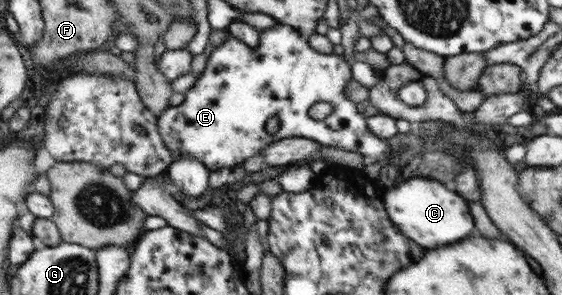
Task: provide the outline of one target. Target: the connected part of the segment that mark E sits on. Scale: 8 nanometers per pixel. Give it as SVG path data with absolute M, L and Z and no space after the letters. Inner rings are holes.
M275 22L275 24L274 27L260 32L261 42L256 49L251 48L251 46L245 44L242 40L230 35L226 42L210 53L207 68L202 72L201 76L198 77L194 85L184 94L186 97L183 102L180 105L169 107L158 117L159 130L162 133L163 140L166 141L167 148L169 148L173 154L173 161L179 161L179 159L191 155L191 157L195 157L195 159L199 159L199 161L205 164L211 172L213 172L213 170L221 170L221 168L231 169L234 166L241 165L249 158L262 155L263 152L266 151L266 148L270 147L270 144L273 144L275 141L281 139L303 138L314 140L319 145L331 151L333 148L338 148L343 150L343 152L357 152L357 154L361 154L366 160L380 162L382 164L388 163L385 161L385 159L389 159L389 145L387 145L386 139L380 139L371 131L367 132L365 120L359 116L355 104L353 104L353 101L349 102L347 96L343 96L343 88L346 88L346 84L349 83L347 80L352 78L352 74L349 74L349 66L343 62L341 55L315 52L314 49L310 47L309 42L307 42L303 36L300 36L299 32L295 31L294 28L287 25L281 25L279 22ZM321 100L331 105L331 112L323 118L323 120L313 120L313 118L307 116L307 108ZM273 116L277 116L278 129L274 134L269 134L269 132L267 132L267 122L269 122Z

